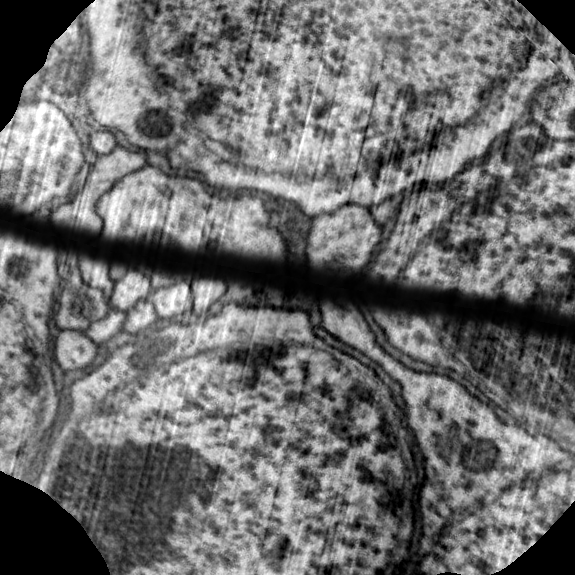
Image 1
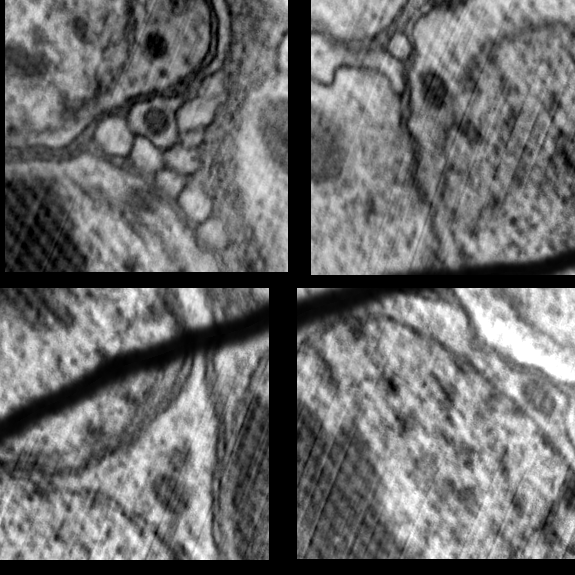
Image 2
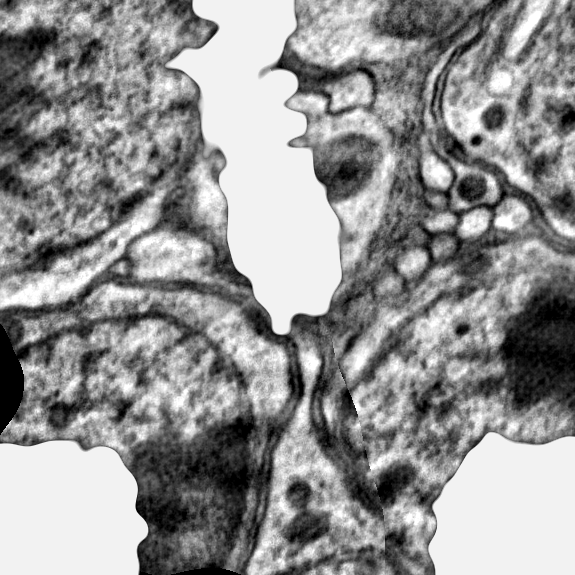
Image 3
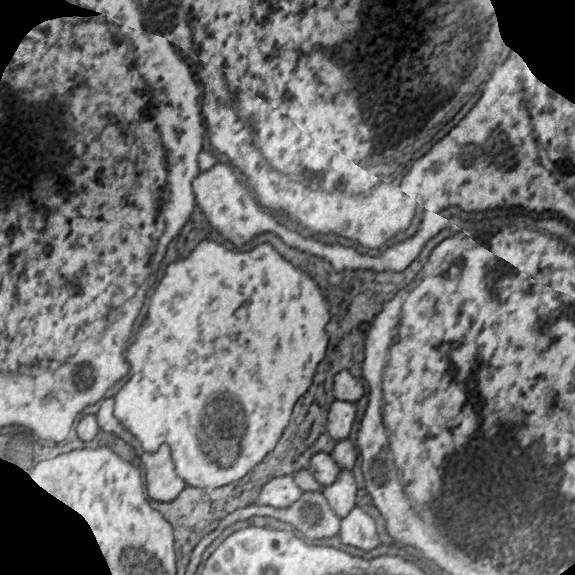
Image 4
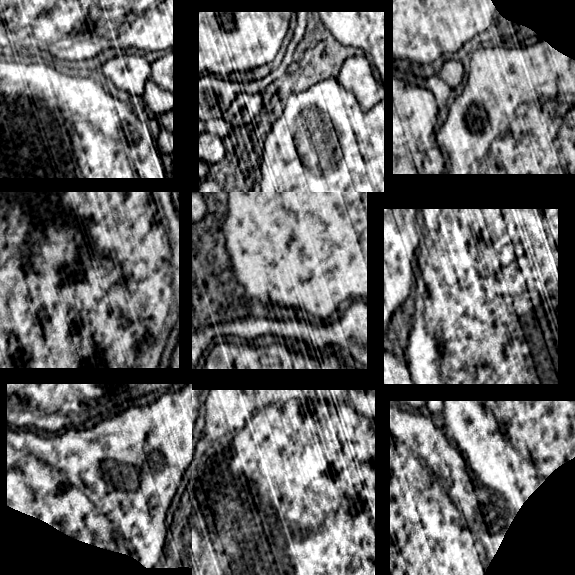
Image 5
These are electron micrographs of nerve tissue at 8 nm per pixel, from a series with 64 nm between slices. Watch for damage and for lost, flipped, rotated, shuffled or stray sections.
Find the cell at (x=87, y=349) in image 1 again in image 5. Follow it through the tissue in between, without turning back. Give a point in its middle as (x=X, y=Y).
(x=129, y=73)

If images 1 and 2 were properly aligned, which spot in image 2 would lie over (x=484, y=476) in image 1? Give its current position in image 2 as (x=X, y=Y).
(x=159, y=510)

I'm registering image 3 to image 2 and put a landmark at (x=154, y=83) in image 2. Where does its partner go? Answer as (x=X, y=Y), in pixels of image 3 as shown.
(x=484, y=152)

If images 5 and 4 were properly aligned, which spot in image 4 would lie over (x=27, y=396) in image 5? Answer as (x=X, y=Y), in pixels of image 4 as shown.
(x=565, y=264)

